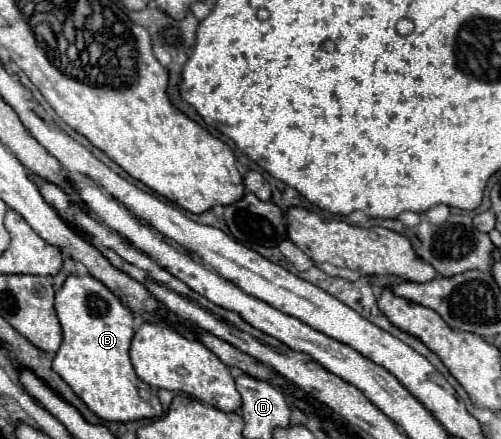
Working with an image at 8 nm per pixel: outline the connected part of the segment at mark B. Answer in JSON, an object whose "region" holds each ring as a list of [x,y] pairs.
{"region":[[[67,277],[55,295],[55,311],[63,329],[63,343],[53,359],[55,373],[103,421],[139,421],[163,415],[157,389],[141,381],[129,361],[133,315],[95,277]]]}

